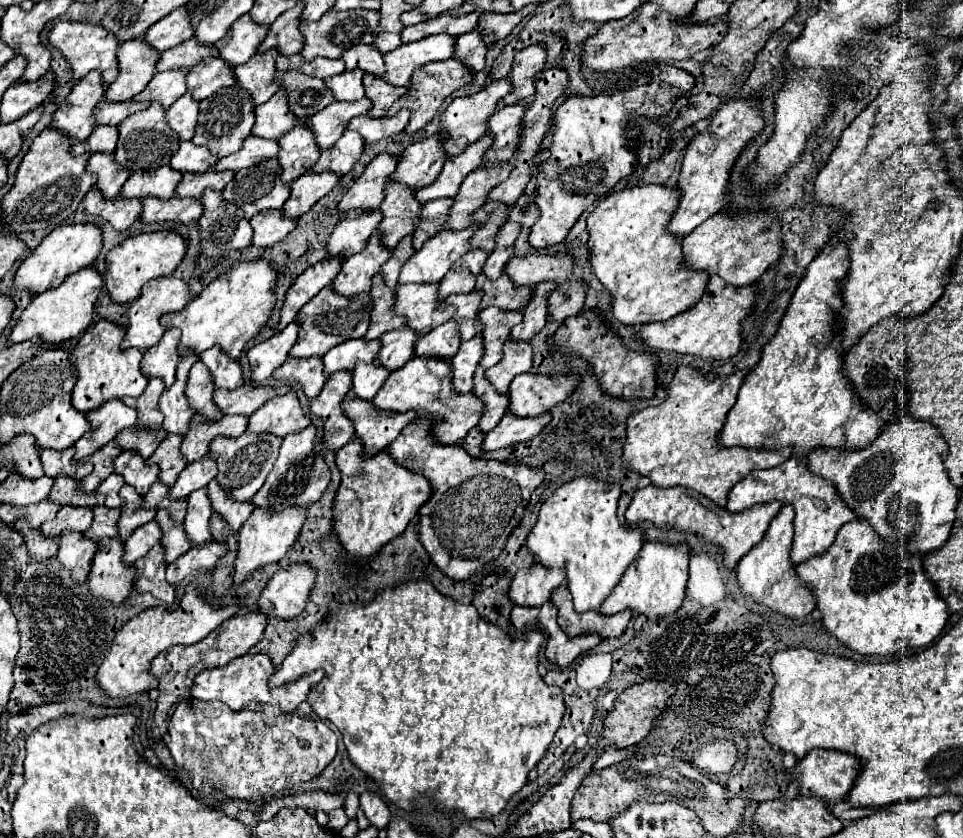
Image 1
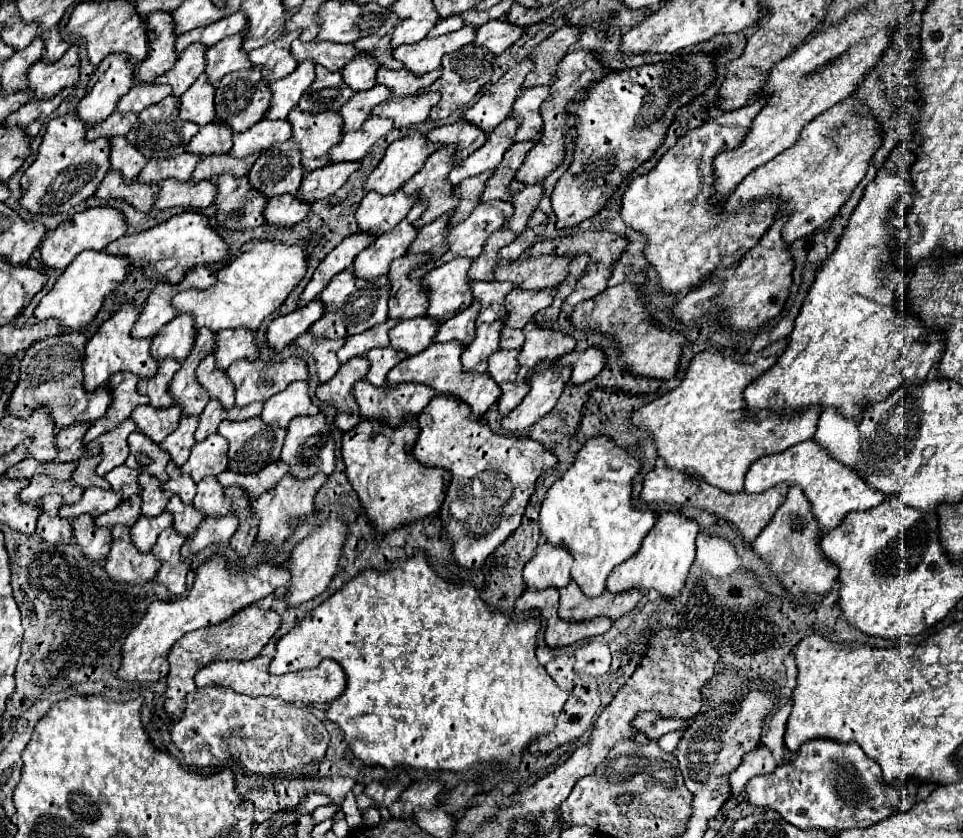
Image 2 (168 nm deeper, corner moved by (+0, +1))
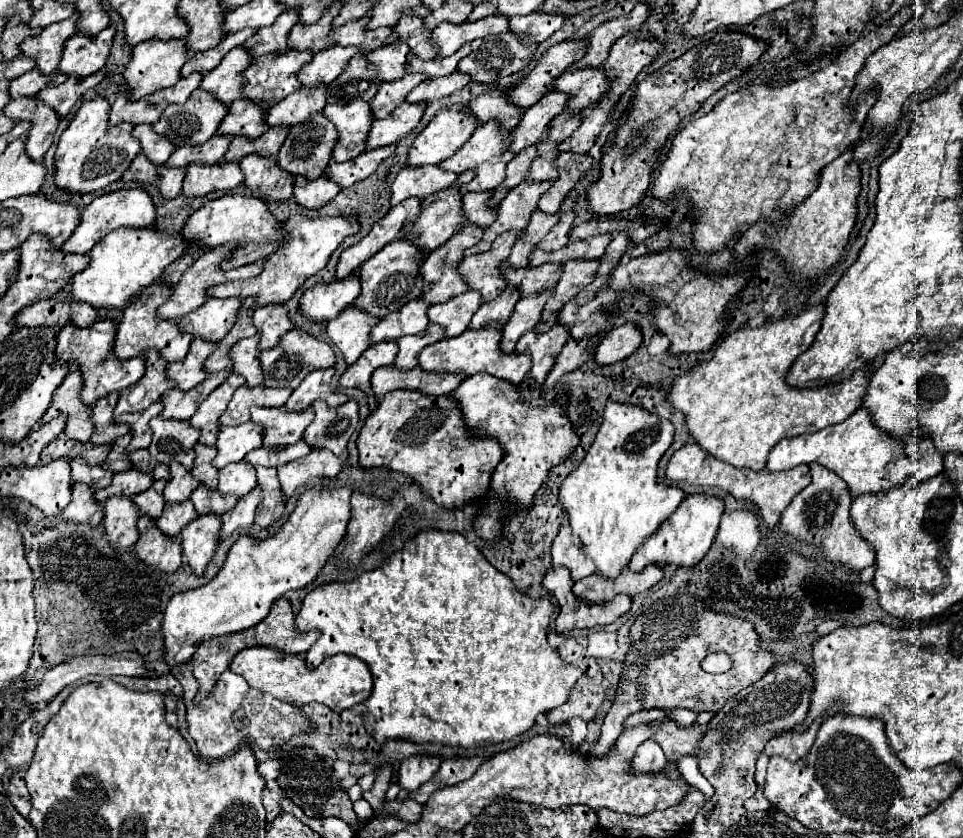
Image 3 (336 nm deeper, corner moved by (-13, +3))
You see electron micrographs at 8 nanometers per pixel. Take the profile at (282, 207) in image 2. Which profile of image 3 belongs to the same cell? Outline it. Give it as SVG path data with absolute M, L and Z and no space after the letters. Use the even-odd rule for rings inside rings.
M323 173L319 179L313 179L313 181L299 177L293 195L301 207L317 209L317 207L323 207L327 201L331 201L339 191L341 187L335 181L329 181L329 177Z

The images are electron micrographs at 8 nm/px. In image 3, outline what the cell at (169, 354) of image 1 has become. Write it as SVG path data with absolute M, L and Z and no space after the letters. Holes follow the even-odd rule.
M209 297L199 309L195 309L195 313L187 313L179 319L179 329L195 337L221 341L221 337L225 337L225 333L229 333L229 329L233 327L233 321L237 319L237 309L241 305L243 301L237 297Z

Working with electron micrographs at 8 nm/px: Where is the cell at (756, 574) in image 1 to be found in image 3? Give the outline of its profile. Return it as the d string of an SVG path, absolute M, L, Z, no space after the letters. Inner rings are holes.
M809 465L813 481L793 497L789 507L781 515L781 529L795 535L797 539L821 545L829 561L839 561L853 571L861 571L875 563L873 547L859 537L857 529L853 529L853 521L849 517L849 509L853 497L849 497L849 489L845 481L833 473L833 469L825 469L825 465Z

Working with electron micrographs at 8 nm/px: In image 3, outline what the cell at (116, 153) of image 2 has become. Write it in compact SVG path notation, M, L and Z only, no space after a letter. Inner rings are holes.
M149 123L135 125L133 137L141 141L141 151L157 165L163 165L169 159L169 155L175 151L175 145L169 145L169 141L165 141L165 137L161 137L159 133L155 133L153 125Z

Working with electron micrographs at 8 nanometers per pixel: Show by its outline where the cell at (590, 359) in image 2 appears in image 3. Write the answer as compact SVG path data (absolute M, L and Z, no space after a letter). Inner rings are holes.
M623 323L621 327L611 329L605 339L599 343L595 359L601 365L617 363L627 359L643 341L643 335L635 323Z

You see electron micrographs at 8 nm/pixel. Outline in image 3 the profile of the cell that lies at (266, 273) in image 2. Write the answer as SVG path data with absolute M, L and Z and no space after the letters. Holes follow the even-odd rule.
M293 215L289 221L285 221L285 229L289 233L289 243L283 245L279 251L269 255L263 273L239 281L239 283L225 283L209 289L211 297L257 297L255 309L265 307L265 305L275 305L275 303L285 303L293 297L293 293L317 271L321 271L333 251L341 245L341 241L349 235L355 235L359 231L359 221L357 217L307 217L307 215Z

